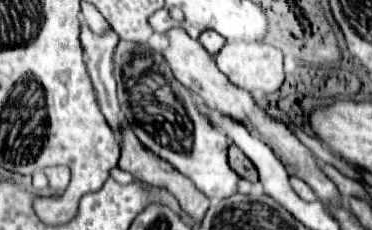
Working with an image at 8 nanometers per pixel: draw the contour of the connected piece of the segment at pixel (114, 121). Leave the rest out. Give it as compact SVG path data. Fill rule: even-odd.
M83 23L79 39L85 51L85 65L93 81L97 103L109 127L117 135L123 129L123 125L127 125L125 117L121 117L119 113L119 103L115 95L115 79L113 79L113 51L119 41L119 35L113 29L107 29L105 33L93 33Z

